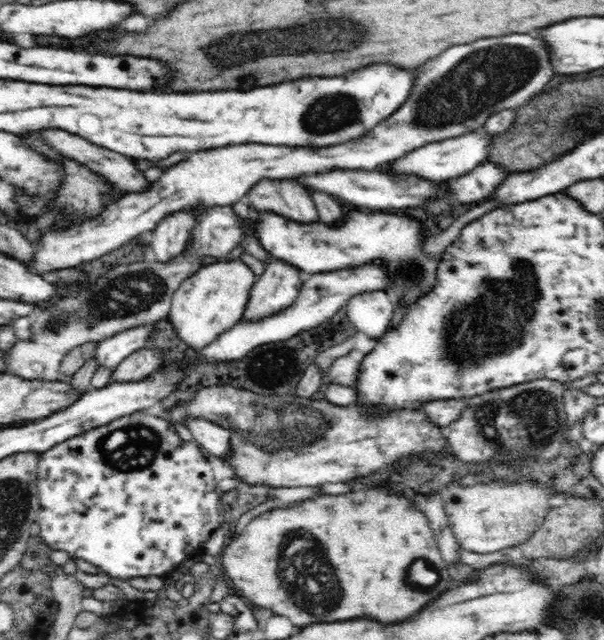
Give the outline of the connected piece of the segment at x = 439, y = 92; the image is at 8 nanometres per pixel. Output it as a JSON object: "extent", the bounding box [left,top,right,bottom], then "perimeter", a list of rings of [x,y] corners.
{"extent":[27,35,555,277],"perimeter":[[[531,35],[479,39],[475,43],[449,47],[431,65],[419,67],[415,87],[405,105],[373,127],[369,135],[353,139],[353,143],[319,149],[245,143],[192,152],[187,161],[167,169],[147,190],[125,193],[117,201],[107,204],[96,218],[67,229],[45,231],[40,240],[33,243],[35,253],[27,266],[33,274],[43,277],[59,269],[79,267],[81,263],[99,259],[127,245],[138,235],[147,236],[163,218],[175,212],[192,210],[195,206],[232,206],[239,200],[245,200],[251,187],[265,177],[297,179],[301,175],[315,175],[331,169],[359,170],[359,167],[367,171],[377,170],[379,165],[395,161],[427,143],[481,131],[493,113],[523,107],[535,95],[543,93],[547,83],[553,81],[555,72],[549,63],[545,43]]]}

